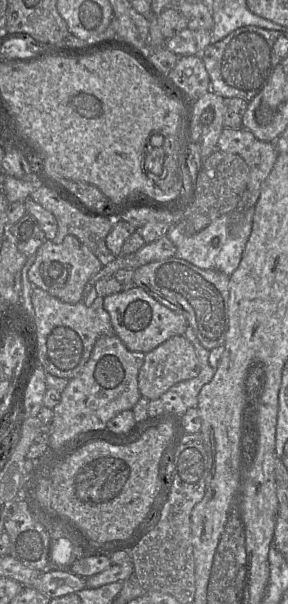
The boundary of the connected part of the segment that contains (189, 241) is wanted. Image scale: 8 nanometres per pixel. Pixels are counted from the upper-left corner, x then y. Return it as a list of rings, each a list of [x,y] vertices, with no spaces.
[[[250,207],[242,211],[244,212],[244,224],[239,233],[235,235],[232,235],[229,232],[230,215],[224,214],[216,218],[200,232],[191,236],[186,236],[186,220],[184,216],[178,223],[171,225],[171,228],[166,235],[176,246],[175,257],[186,260],[198,268],[204,270],[218,270],[227,276],[231,276],[240,264],[242,253],[250,236],[254,210],[254,207]]]

